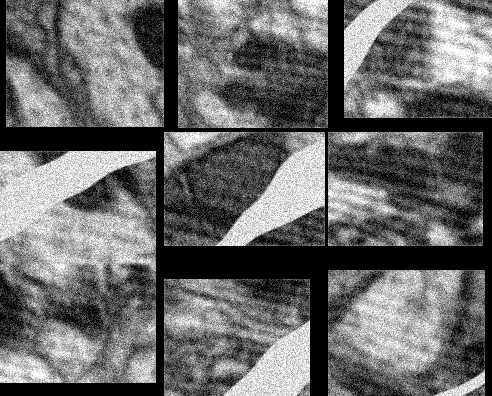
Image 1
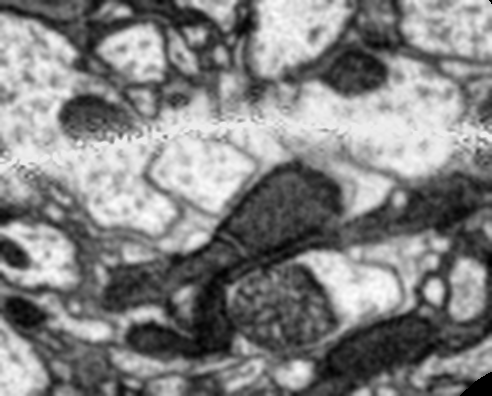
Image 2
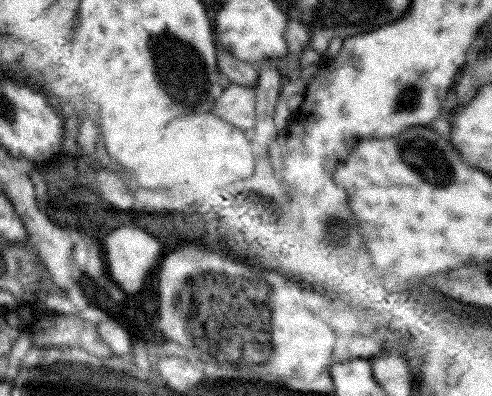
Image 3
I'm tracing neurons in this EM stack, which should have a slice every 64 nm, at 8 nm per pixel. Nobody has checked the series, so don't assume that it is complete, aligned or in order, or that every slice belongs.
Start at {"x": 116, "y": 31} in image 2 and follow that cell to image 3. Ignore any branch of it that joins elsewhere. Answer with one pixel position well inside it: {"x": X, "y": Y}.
{"x": 252, "y": 27}

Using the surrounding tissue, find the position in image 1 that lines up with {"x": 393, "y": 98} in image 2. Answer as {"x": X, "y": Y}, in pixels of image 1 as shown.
{"x": 110, "y": 231}

